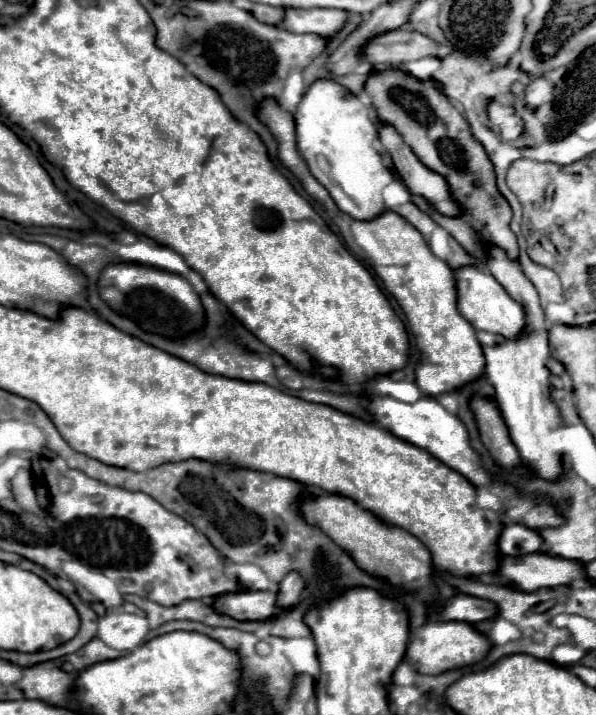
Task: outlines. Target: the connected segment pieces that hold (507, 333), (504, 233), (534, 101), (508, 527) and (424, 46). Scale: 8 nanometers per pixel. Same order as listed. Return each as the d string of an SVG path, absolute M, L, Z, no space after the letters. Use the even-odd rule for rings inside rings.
M459 268L455 270L457 280L457 306L459 312L473 324L475 330L485 330L491 334L499 334L507 340L515 340L523 334L527 326L525 308L513 300L507 290L489 274L477 268Z
M381 70L369 76L365 92L373 98L377 118L393 124L403 140L417 154L417 158L427 168L441 172L449 180L451 188L455 190L455 198L463 206L463 214L459 218L445 218L435 212L429 212L429 216L481 262L485 262L489 244L505 248L507 256L511 260L517 260L517 240L515 234L509 230L511 208L495 188L493 164L487 158L483 146L471 138L469 124L463 120L463 112L453 106L449 98L445 98L441 84L435 80L411 80L401 70Z
M539 76L535 78L527 88L525 88L525 100L529 108L539 108L545 102L551 102L555 96L555 86L545 78Z
M505 524L503 532L497 540L499 552L507 556L523 556L537 552L541 548L541 538L535 530L523 526L523 524Z
M387 32L377 40L369 42L365 48L365 62L373 68L387 68L389 64L419 60L419 58L447 58L451 56L451 46L435 42L419 32Z

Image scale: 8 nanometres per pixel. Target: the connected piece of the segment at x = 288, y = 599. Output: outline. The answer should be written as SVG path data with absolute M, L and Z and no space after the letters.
M289 572L281 586L279 586L279 598L277 598L277 604L281 608L291 608L295 606L299 600L301 600L301 594L305 590L305 580L299 572Z

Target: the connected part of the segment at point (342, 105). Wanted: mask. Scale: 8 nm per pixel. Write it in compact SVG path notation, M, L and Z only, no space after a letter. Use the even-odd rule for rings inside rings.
M333 78L315 80L303 94L293 120L297 134L297 148L309 172L327 188L341 212L349 214L353 220L373 220L381 216L387 206L383 202L383 188L393 182L391 170L385 166L383 156L375 148L377 128L371 110L361 104L361 100L349 92L343 84ZM325 156L329 168L323 170L317 158Z

